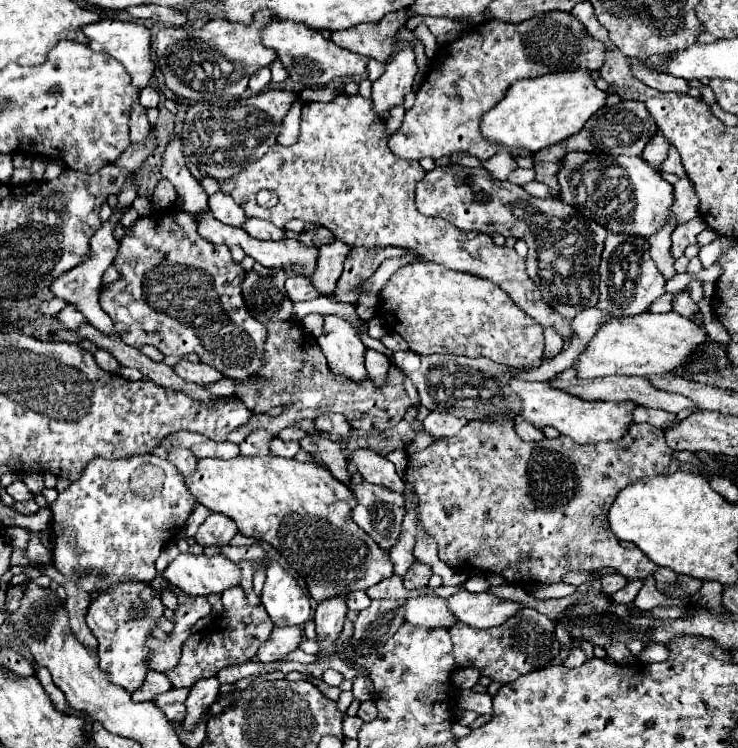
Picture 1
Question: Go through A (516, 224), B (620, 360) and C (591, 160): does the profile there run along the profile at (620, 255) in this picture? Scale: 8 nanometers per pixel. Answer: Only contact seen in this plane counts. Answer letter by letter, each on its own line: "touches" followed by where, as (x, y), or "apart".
A: touches (598, 269)
B: touches (626, 316)
C: touches (628, 234)

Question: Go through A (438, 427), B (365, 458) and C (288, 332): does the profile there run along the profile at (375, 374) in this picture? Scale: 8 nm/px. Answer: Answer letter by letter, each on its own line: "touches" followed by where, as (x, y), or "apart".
A: apart
B: apart
C: touches (385, 381)

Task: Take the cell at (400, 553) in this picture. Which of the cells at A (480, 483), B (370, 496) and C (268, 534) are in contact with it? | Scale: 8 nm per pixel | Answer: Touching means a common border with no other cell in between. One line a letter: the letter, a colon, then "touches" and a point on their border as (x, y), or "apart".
A: touches (417, 504)
B: touches (402, 525)
C: touches (391, 562)

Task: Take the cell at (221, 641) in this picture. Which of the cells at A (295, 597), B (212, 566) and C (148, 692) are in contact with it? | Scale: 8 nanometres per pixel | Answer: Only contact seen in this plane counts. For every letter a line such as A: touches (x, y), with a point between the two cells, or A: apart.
A: touches (268, 614)
B: touches (230, 588)
C: touches (169, 680)

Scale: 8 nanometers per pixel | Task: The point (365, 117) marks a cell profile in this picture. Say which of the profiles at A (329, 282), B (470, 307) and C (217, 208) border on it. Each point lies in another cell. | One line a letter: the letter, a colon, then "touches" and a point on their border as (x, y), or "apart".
A: touches (344, 242)
B: touches (491, 282)
C: touches (236, 201)

